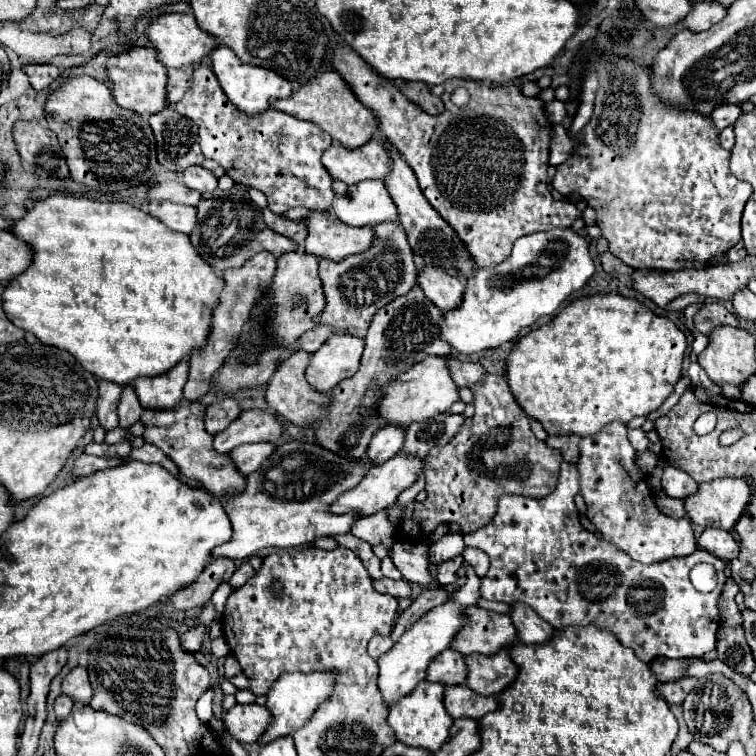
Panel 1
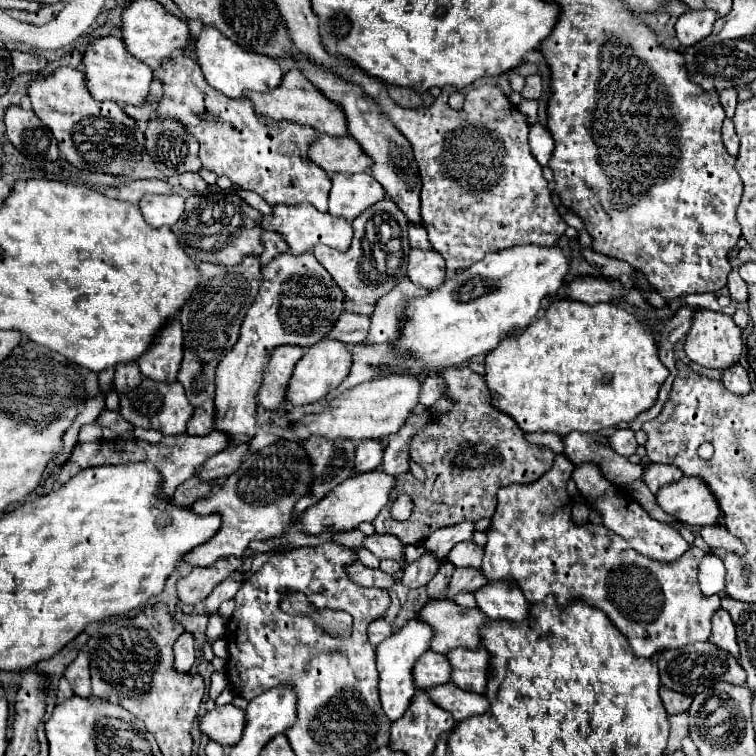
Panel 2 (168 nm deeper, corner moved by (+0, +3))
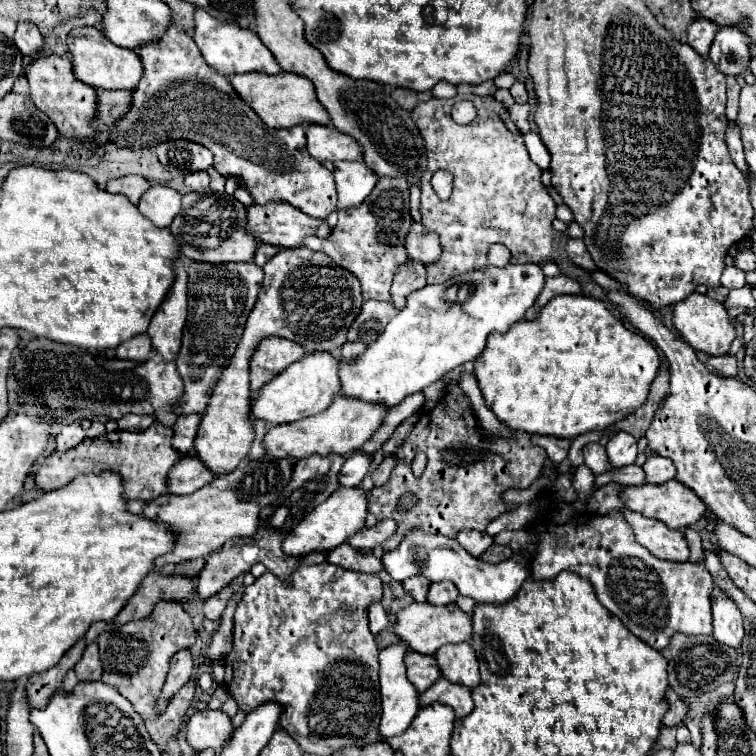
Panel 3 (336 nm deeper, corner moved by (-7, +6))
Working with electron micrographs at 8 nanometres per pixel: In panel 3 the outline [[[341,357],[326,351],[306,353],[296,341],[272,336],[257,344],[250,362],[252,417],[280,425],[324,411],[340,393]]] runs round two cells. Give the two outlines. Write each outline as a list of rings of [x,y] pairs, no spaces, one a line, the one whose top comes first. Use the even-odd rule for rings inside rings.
[[[272,336],[257,344],[250,362],[250,390],[258,392],[290,364],[304,358],[306,350],[296,341]]]
[[[326,351],[306,353],[304,358],[290,364],[283,372],[279,372],[278,376],[261,390],[251,393],[253,419],[256,421],[262,419],[271,425],[280,425],[303,420],[307,416],[315,416],[324,411],[340,393],[340,364],[341,357],[335,353]]]

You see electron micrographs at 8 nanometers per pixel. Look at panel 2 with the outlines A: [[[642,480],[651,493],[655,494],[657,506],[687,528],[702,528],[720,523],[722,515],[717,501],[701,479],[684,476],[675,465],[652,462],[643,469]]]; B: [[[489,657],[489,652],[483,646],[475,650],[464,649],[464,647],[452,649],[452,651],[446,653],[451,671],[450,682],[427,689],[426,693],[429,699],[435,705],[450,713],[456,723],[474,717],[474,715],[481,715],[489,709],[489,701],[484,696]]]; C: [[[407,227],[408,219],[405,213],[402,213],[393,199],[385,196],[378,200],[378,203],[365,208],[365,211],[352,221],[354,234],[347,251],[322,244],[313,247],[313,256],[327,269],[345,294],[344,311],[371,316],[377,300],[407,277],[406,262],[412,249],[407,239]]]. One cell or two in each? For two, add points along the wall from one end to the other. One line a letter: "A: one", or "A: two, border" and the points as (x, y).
A: two, border (683, 476), (675, 482), (665, 484), (655, 494)
B: two, border (449, 682), (465, 690), (483, 694)
C: one

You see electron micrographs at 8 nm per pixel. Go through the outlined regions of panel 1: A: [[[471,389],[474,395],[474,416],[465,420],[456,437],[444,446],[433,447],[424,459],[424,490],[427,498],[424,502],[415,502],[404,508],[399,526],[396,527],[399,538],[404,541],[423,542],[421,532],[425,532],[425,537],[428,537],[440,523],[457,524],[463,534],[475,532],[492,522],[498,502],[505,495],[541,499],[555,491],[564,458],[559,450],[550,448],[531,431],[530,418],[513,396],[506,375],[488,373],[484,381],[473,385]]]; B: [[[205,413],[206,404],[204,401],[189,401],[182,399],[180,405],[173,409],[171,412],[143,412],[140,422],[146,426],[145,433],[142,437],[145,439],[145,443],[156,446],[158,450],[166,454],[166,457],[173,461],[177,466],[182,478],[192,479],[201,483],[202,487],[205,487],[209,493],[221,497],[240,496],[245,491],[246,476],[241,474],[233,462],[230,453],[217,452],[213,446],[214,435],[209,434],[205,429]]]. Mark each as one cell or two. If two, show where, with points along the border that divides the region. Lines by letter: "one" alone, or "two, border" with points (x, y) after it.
A: one
B: one

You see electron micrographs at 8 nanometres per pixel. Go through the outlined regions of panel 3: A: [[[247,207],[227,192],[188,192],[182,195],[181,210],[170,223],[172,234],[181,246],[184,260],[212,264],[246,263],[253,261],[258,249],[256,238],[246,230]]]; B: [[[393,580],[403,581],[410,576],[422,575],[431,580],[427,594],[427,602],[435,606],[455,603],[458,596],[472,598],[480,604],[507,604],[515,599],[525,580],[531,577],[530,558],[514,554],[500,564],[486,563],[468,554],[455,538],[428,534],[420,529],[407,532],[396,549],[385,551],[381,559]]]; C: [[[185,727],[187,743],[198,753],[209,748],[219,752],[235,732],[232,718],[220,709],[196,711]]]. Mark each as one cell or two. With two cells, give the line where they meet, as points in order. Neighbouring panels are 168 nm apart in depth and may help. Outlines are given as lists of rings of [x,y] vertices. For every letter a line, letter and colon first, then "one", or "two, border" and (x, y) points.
A: one
B: two, border (431, 583), (443, 580), (451, 581), (460, 594)
C: one

